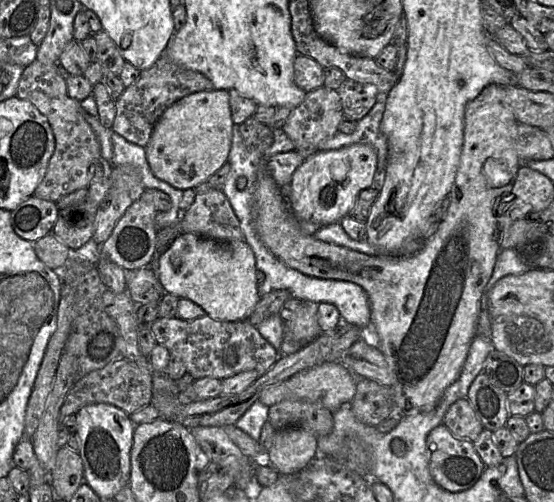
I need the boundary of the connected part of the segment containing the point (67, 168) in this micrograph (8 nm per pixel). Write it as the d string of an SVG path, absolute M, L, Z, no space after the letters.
M35 59L21 75L17 97L31 102L48 119L55 137L55 151L33 196L57 203L66 195L88 188L89 168L101 157L101 146L94 130L85 119L86 112L81 103L68 94L66 75L61 65L44 64Z

